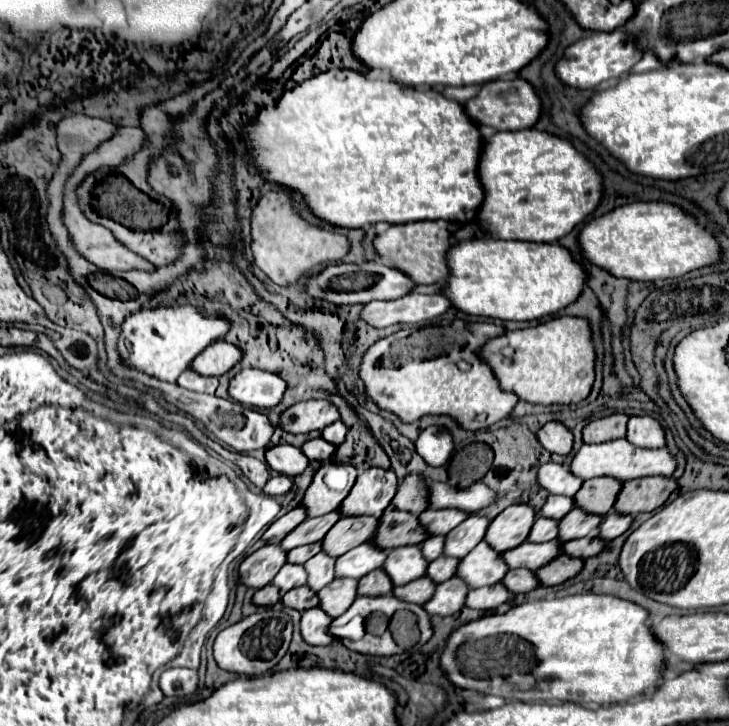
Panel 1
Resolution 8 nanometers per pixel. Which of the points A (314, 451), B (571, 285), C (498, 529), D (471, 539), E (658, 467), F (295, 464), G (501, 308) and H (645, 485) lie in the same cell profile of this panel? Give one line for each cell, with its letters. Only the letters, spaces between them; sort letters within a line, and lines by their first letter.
A
B G
C
D
E
F
H

